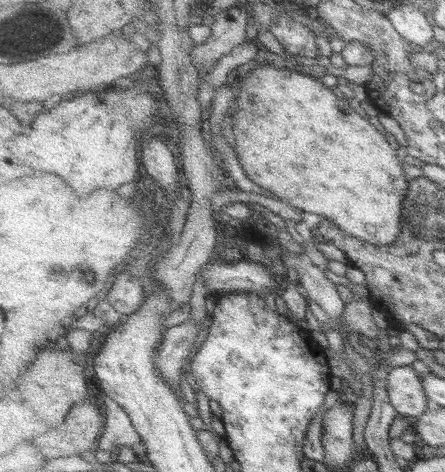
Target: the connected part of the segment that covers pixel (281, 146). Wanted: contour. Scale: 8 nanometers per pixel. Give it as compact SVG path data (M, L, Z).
M260 62L257 68L253 68L247 73L247 79L241 80L242 88L235 102L238 104L236 116L234 116L233 141L236 155L240 164L243 166L245 174L259 187L263 186L263 190L268 190L277 196L283 203L301 210L302 212L313 212L319 216L331 219L345 234L353 238L362 239L363 243L369 243L377 247L393 245L402 235L402 214L404 214L405 196L408 194L410 179L403 172L403 163L399 160L398 149L395 150L389 140L385 138L366 116L356 107L351 105L351 101L347 98L339 98L333 90L321 83L316 76L305 75L290 68L279 70L273 64Z

